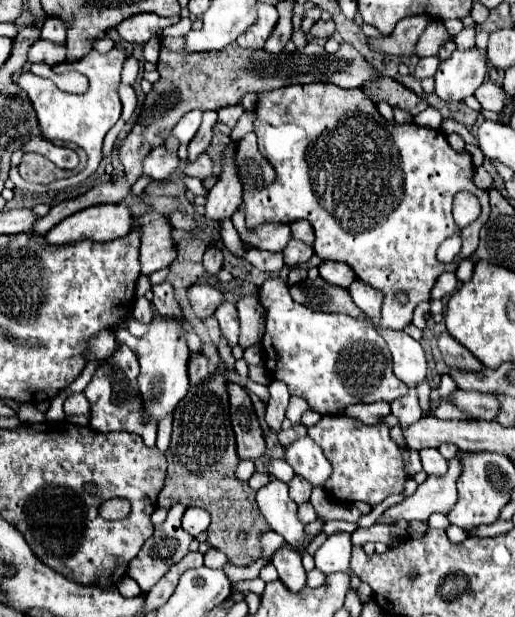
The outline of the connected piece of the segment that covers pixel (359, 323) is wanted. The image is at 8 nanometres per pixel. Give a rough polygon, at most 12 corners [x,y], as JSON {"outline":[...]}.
{"outline":[[259,289],[267,371],[321,415],[407,387],[369,319]]}

